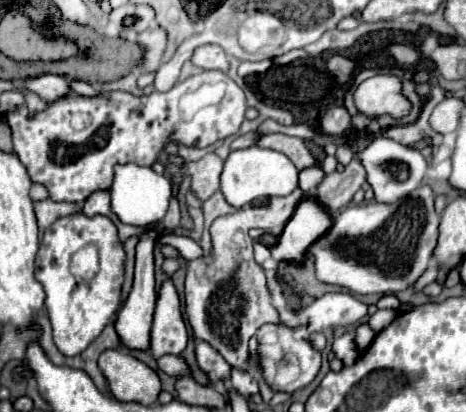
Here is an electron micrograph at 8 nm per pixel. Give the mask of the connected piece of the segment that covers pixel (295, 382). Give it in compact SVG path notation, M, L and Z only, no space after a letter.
M285 322L275 324L263 324L257 330L257 352L259 352L259 364L263 368L263 380L273 392L295 392L305 388L313 382L321 368L321 352L313 348L309 340L295 340L293 332L297 328L287 326Z

